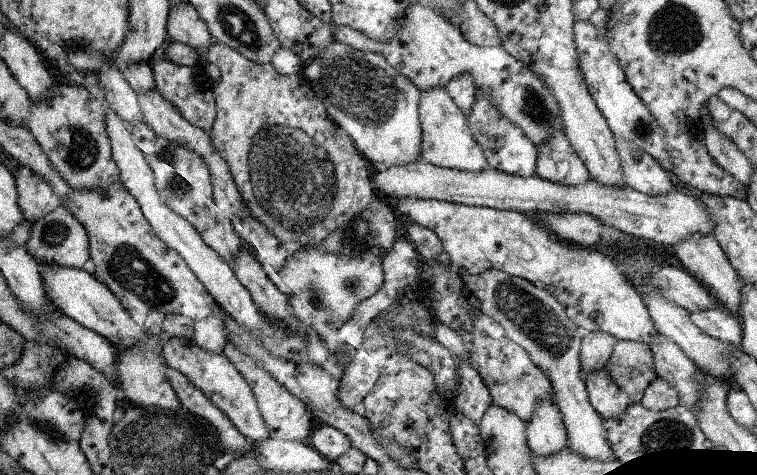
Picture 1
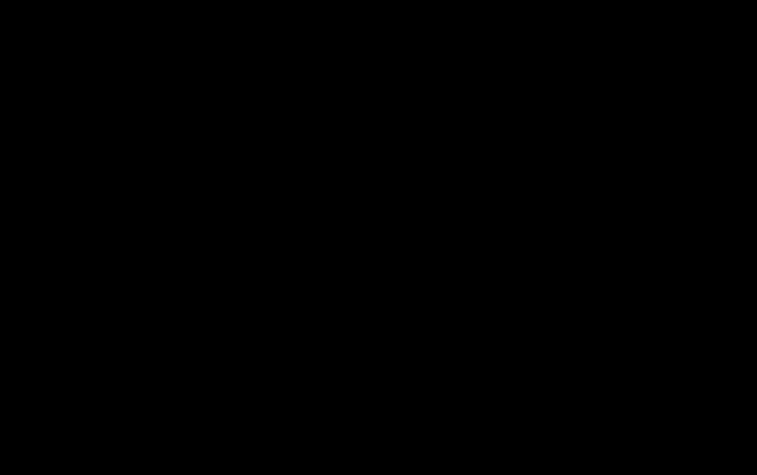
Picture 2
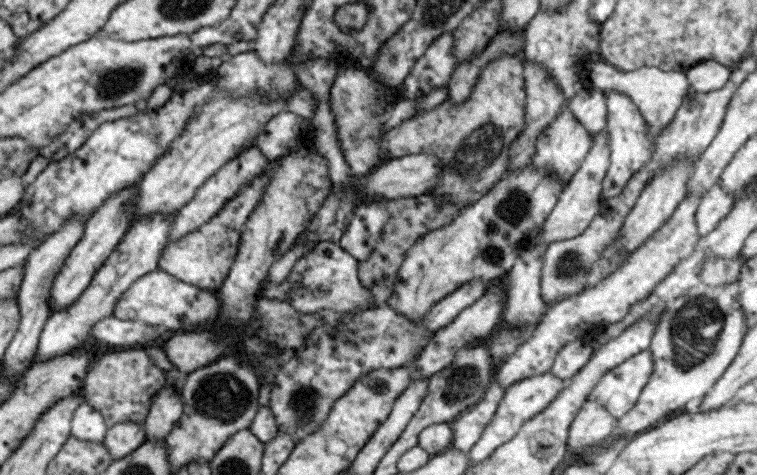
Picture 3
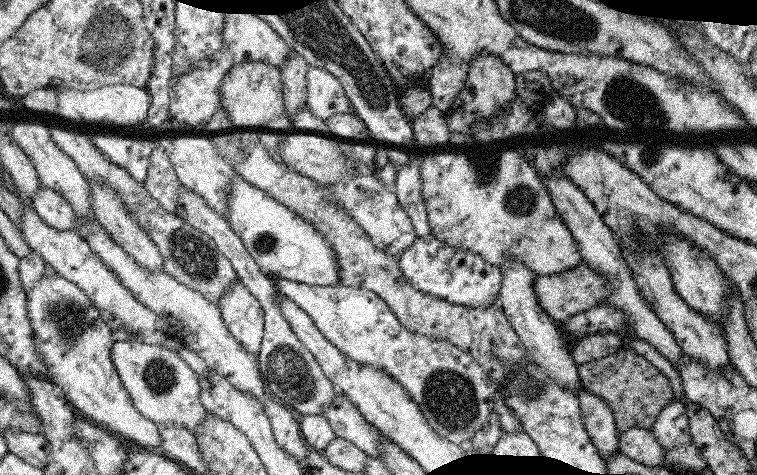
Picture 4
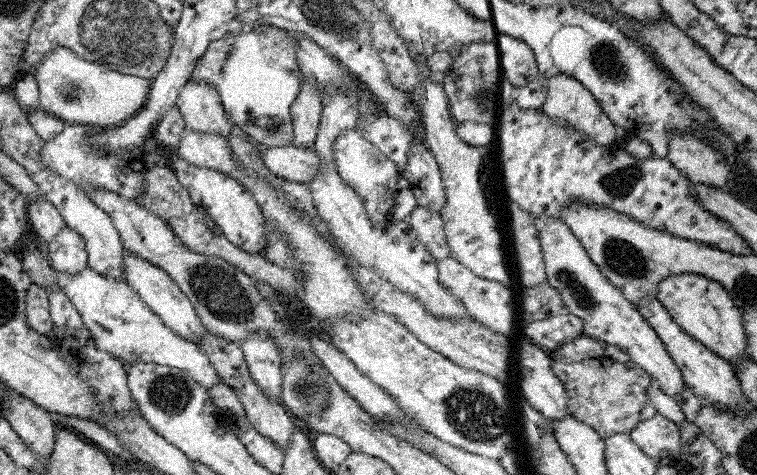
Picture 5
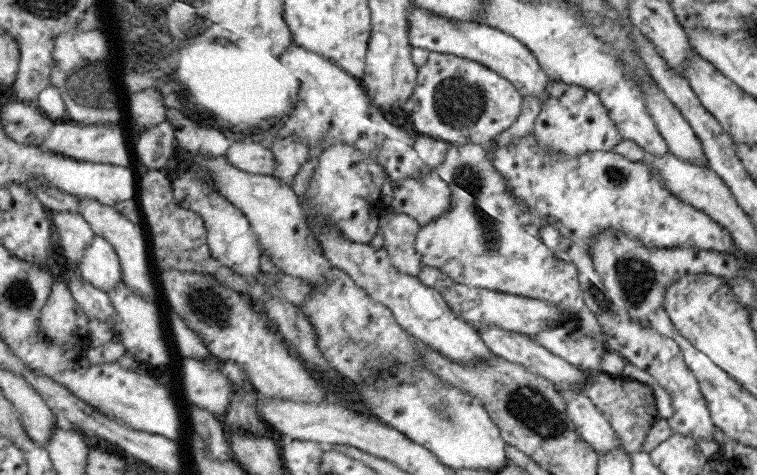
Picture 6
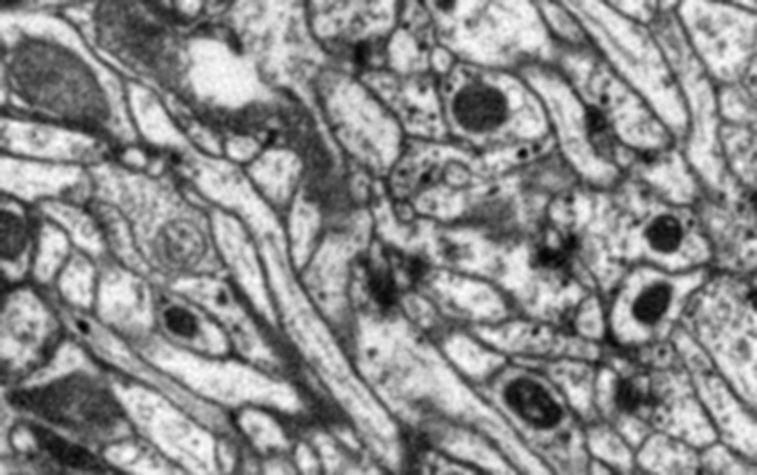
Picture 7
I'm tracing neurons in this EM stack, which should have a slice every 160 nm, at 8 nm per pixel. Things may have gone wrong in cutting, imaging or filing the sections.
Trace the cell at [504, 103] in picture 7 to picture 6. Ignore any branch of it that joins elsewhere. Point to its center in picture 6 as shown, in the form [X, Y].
[458, 100]

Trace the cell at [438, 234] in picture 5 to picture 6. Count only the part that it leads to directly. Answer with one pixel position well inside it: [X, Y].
[400, 235]

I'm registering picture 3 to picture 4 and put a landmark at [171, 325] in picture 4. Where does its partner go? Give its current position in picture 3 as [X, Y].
[585, 339]

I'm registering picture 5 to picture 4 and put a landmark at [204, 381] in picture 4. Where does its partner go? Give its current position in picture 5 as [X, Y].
[216, 399]

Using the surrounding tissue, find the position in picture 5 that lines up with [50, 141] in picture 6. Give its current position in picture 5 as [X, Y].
[29, 143]

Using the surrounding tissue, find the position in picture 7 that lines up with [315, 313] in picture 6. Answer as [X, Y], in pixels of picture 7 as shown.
[316, 304]

